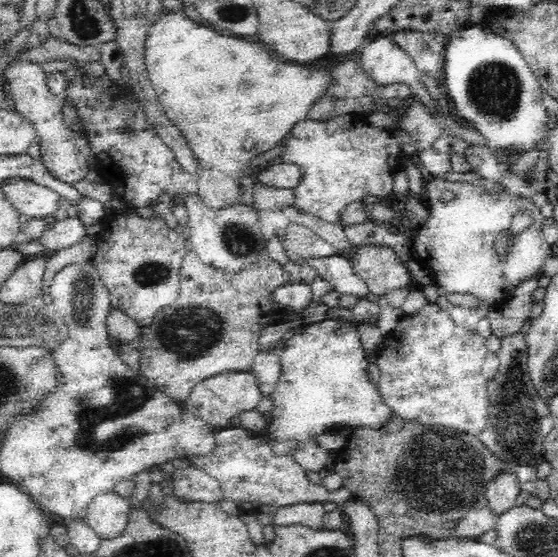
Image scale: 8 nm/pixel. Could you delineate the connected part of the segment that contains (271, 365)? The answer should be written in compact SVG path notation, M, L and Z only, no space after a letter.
M275 349L266 353L257 353L249 369L249 372L254 376L259 391L268 399L272 397L281 372L279 356L279 352Z

